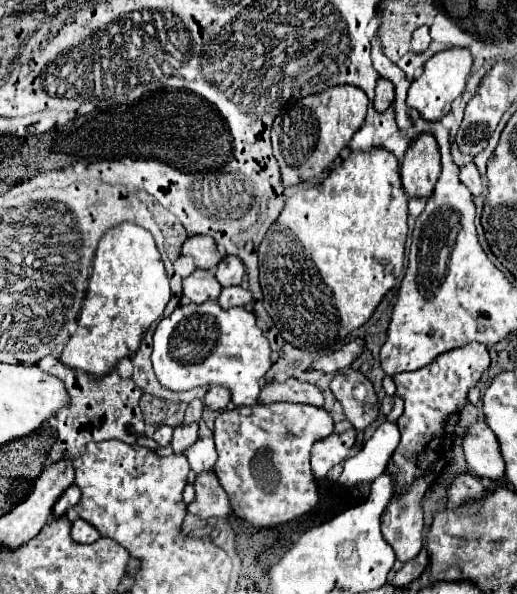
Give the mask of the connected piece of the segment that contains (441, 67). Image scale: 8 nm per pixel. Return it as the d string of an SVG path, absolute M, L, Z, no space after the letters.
M452 47L436 53L424 65L424 71L412 81L408 89L408 105L418 109L426 121L440 121L448 111L454 99L458 99L466 87L466 77L472 69L472 53L466 47Z

